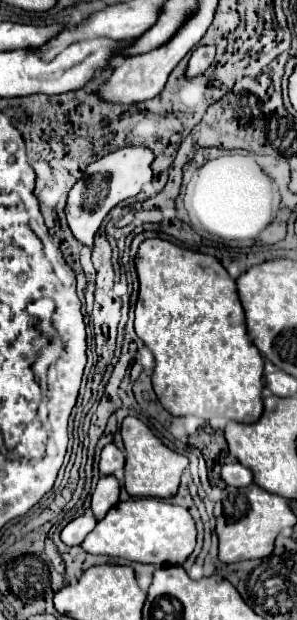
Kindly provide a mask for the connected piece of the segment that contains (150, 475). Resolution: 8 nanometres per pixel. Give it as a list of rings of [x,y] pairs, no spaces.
[[[126,417],[122,421],[122,439],[124,439],[124,449],[126,449],[124,488],[132,497],[160,497],[168,499],[176,495],[180,475],[188,467],[188,457],[174,453],[168,449],[140,419],[136,417]]]

